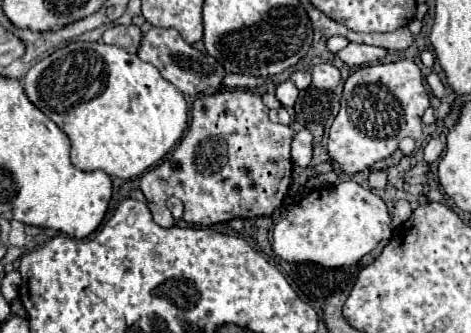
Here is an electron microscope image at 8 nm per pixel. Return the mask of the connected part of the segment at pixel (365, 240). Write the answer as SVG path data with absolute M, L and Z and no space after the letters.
M347 180L331 188L311 190L299 204L295 204L273 228L273 252L287 262L315 262L325 268L355 266L365 254L369 254L381 240L391 238L391 216L385 202L369 188Z

